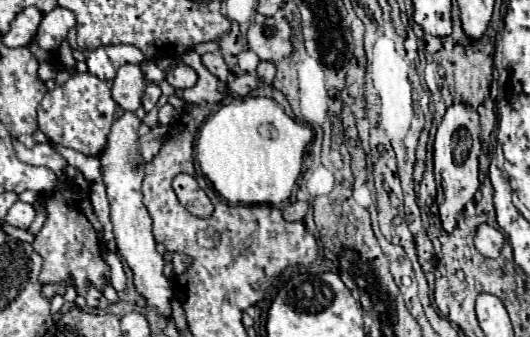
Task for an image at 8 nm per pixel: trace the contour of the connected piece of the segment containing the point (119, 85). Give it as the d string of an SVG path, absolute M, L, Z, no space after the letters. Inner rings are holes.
M124 64L114 82L112 82L112 98L126 110L136 112L142 106L144 94L144 74L136 64Z

